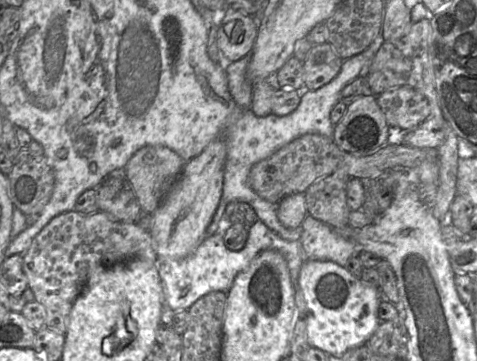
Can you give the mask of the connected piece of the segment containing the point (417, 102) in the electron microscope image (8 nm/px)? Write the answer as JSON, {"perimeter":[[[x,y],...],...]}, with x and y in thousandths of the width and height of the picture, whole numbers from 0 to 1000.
{"perimeter":[[[839,238],[788,266],[816,352],[853,366],[901,321],[901,294],[889,263],[857,238]]]}

